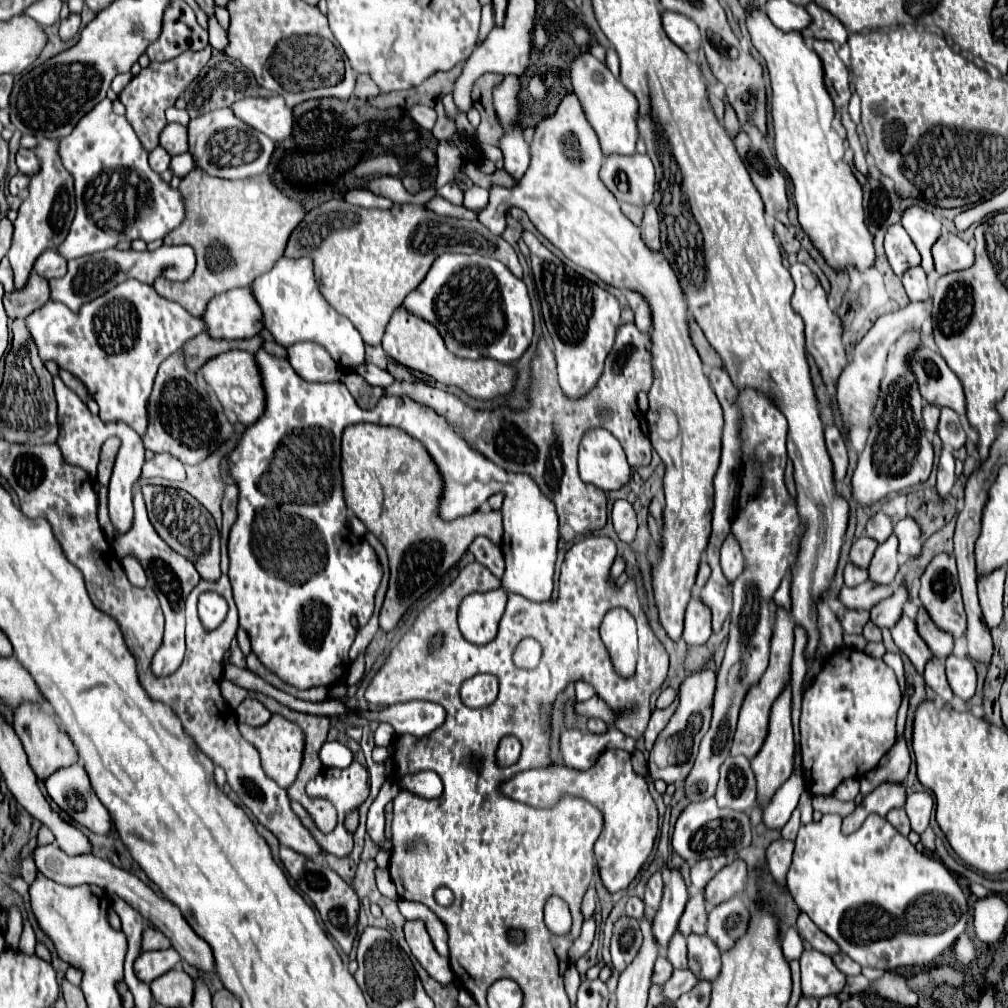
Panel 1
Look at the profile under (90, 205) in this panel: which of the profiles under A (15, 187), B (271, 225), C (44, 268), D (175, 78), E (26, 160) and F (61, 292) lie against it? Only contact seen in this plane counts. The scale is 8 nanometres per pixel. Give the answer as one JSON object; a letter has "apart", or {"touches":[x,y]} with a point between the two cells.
{"A":"apart","B":{"touches":[184,214]},"C":{"touches":[60,255]},"D":{"touches":[136,134]},"E":"apart","F":{"touches":[91,253]}}

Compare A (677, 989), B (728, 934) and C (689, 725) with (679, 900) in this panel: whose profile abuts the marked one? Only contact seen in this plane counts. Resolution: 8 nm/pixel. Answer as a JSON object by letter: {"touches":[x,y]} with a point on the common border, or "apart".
{"A":"apart","B":"apart","C":"apart"}

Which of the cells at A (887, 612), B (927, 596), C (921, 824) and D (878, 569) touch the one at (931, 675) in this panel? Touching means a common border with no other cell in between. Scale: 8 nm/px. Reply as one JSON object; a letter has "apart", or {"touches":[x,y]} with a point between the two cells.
{"A":"apart","B":"apart","C":"apart","D":"apart"}

